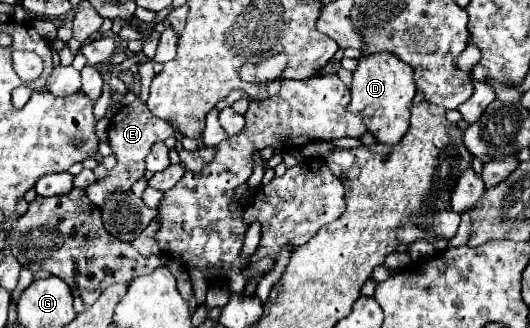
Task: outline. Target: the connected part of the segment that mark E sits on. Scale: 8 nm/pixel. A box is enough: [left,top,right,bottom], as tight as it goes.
[86,97,174,207]

